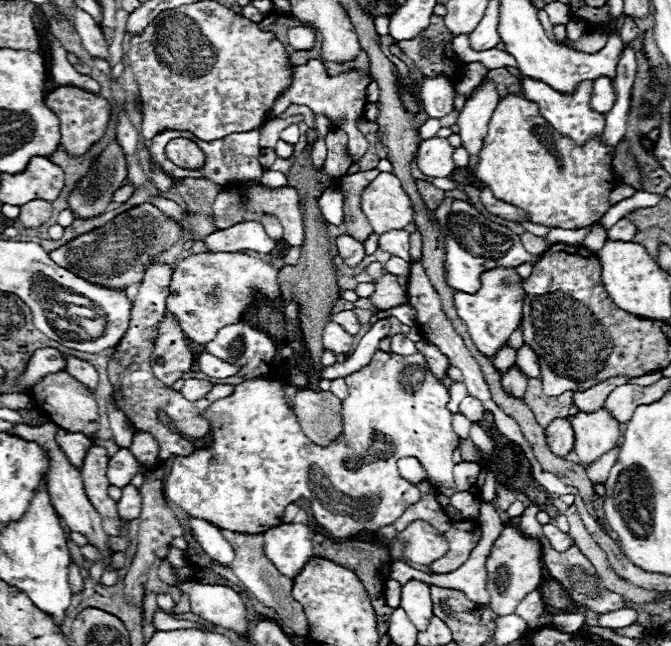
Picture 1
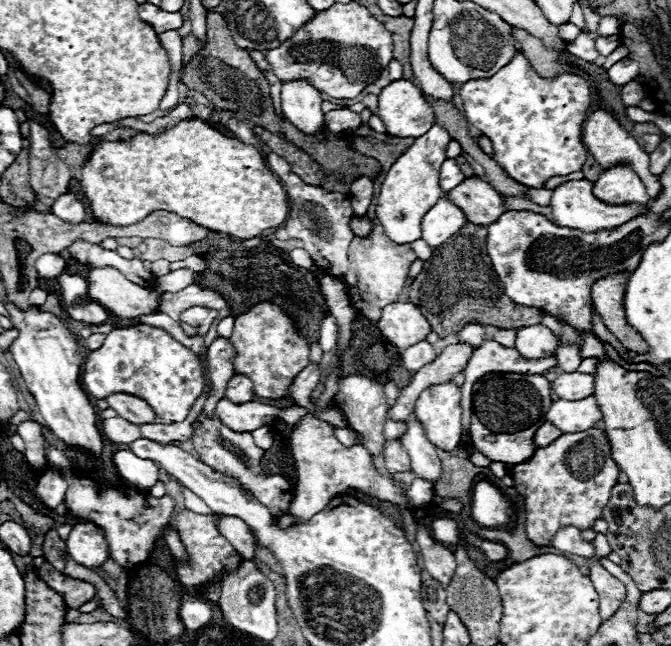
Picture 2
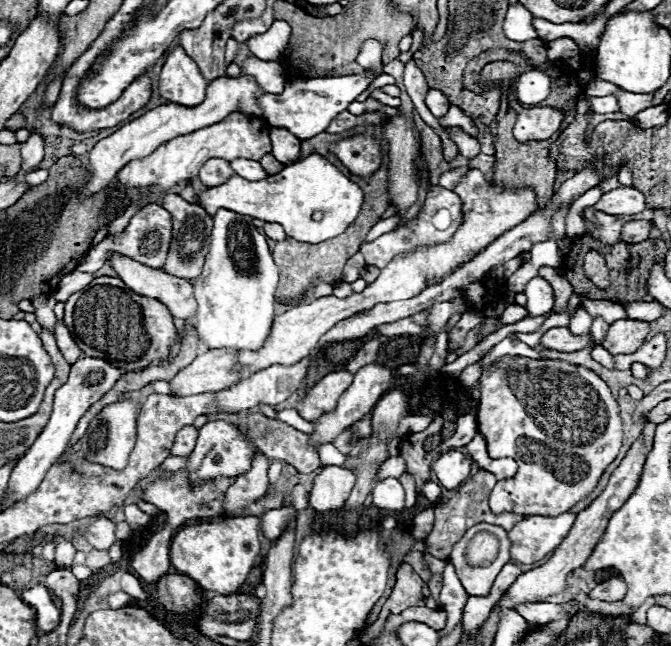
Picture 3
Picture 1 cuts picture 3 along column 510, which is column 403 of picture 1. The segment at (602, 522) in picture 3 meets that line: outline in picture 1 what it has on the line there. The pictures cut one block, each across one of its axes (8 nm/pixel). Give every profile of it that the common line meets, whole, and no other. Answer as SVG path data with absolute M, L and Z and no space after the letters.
M410 580L410 582L402 584L400 592L402 592L400 606L406 610L410 622L418 630L426 630L430 618L434 616L432 614L432 600L430 600L428 584L424 584L420 580Z

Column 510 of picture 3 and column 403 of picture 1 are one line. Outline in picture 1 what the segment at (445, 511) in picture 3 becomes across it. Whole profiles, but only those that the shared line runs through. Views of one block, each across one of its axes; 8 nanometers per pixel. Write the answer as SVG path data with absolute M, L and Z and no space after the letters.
M420 482L418 486L420 486L420 492L422 492L422 500L412 506L412 512L404 512L404 514L394 522L394 528L396 528L396 530L404 530L404 526L408 526L408 522L426 520L426 522L432 522L432 526L436 526L436 530L446 532L452 522L450 522L450 518L446 516L444 508L436 502L436 492L434 492L434 488L432 488L428 482Z

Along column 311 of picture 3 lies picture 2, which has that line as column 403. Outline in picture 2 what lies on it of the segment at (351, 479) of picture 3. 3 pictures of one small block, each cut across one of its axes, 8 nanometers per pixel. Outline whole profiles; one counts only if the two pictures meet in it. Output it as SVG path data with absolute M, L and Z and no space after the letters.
M306 414L300 418L298 424L292 426L290 448L294 450L298 484L296 484L292 506L288 508L288 514L296 518L294 526L306 524L314 514L324 510L324 506L328 506L328 502L336 494L342 494L346 488L360 488L364 492L378 496L380 500L390 500L390 502L406 506L408 504L406 492L400 488L400 484L396 484L390 478L378 476L378 472L372 466L372 456L358 444L352 448L344 448L336 440L334 430L336 430L336 426L318 418L316 414Z

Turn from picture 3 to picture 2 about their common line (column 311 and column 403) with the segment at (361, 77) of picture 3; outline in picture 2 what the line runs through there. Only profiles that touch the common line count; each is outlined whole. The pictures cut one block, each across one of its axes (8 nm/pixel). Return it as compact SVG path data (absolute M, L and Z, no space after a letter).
M402 78L378 94L378 116L386 132L398 138L418 138L434 124L434 110L422 90Z

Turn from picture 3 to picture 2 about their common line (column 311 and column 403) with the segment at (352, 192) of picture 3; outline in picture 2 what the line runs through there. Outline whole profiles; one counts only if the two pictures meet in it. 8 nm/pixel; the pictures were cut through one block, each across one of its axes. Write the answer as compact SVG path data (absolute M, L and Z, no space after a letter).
M432 124L432 128L414 138L414 144L400 156L384 176L380 184L380 196L376 204L376 218L382 224L386 236L398 244L410 244L422 238L422 218L424 214L444 196L438 186L440 166L446 160L446 144L450 136L440 124Z

